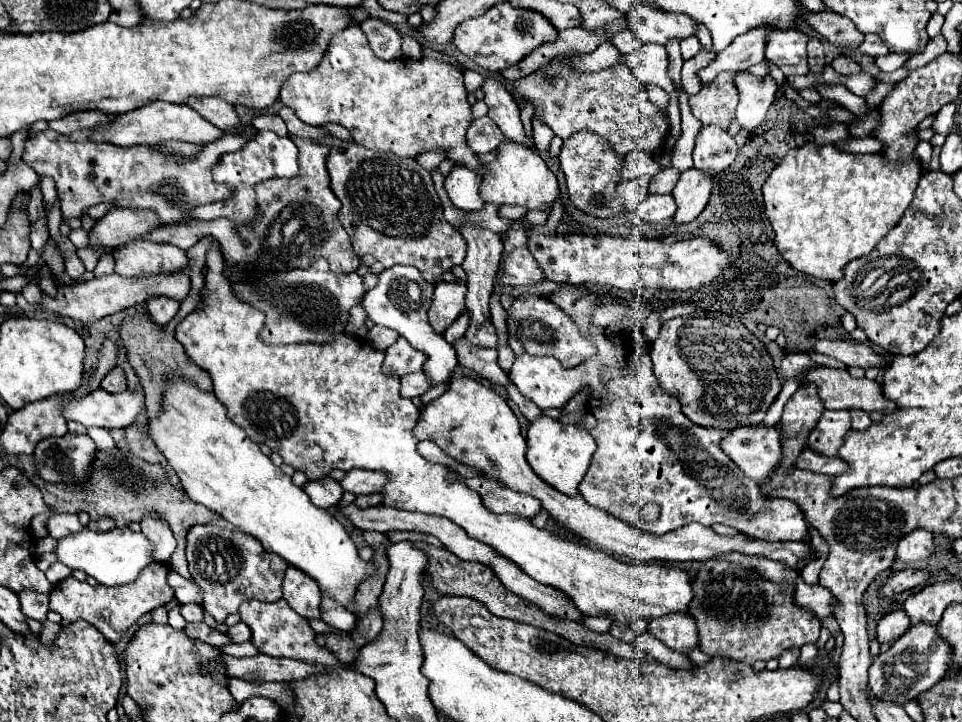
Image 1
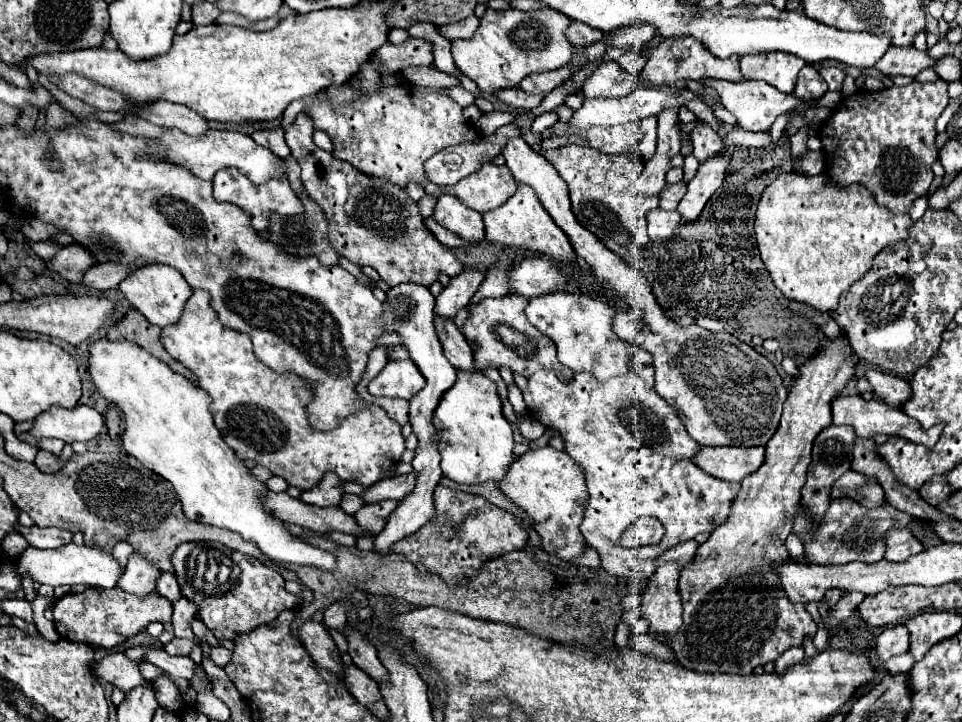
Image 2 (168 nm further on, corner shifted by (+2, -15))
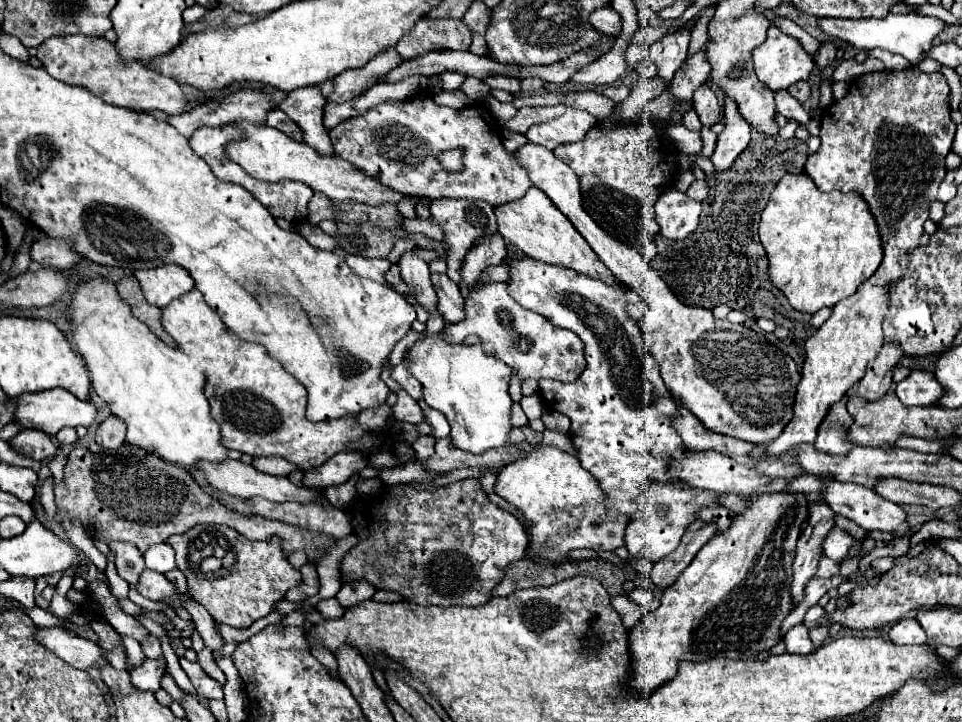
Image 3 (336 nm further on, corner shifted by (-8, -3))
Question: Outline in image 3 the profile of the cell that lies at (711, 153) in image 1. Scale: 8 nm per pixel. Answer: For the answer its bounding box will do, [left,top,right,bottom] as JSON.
[693,84,721,128]

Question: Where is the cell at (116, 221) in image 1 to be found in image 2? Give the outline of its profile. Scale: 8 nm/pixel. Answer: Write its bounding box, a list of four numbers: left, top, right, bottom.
[47,244,93,282]

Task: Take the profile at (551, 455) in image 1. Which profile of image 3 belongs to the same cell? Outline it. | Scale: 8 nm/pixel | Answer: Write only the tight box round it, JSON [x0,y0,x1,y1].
[495,446,629,564]

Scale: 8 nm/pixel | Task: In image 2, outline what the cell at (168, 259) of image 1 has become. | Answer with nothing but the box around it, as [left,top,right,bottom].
[119,264,193,328]

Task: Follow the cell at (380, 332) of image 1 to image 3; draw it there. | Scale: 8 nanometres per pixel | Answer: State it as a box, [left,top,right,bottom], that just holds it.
[443,284,585,382]

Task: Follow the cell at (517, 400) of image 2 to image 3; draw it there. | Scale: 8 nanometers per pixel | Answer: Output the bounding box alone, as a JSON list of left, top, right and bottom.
[521,396,543,418]

